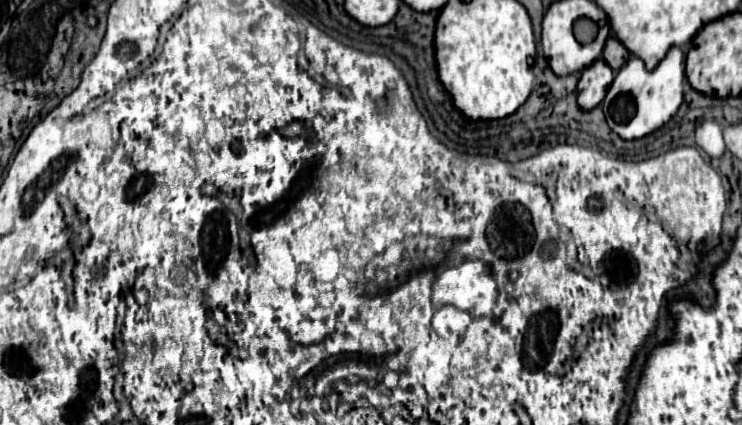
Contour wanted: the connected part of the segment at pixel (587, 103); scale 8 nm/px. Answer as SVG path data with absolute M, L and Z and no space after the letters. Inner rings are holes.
M597 59L591 67L583 71L579 79L579 85L577 85L579 107L585 111L591 111L593 107L597 107L603 101L611 81L613 81L611 67L607 67L603 59Z

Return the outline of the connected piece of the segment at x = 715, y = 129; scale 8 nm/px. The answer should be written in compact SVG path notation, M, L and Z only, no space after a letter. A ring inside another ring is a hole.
M713 121L701 123L695 131L695 141L709 157L721 157L725 151L723 131L719 123L713 123Z

